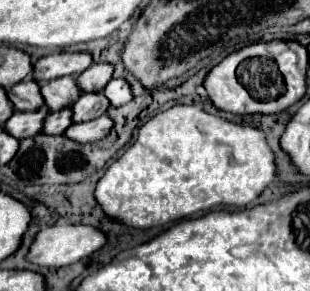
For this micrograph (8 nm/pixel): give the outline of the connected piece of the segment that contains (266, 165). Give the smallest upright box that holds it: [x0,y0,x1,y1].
[94,106,274,230]

